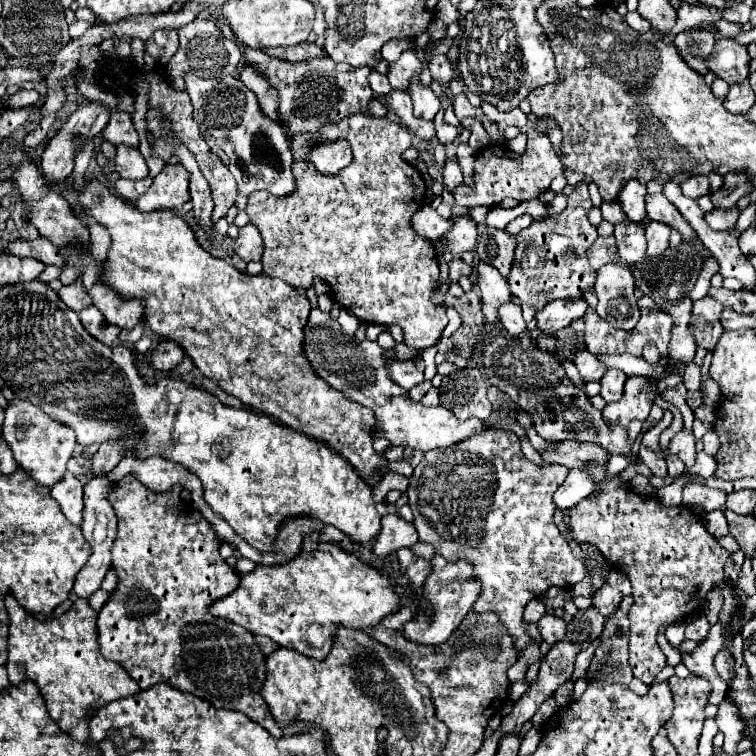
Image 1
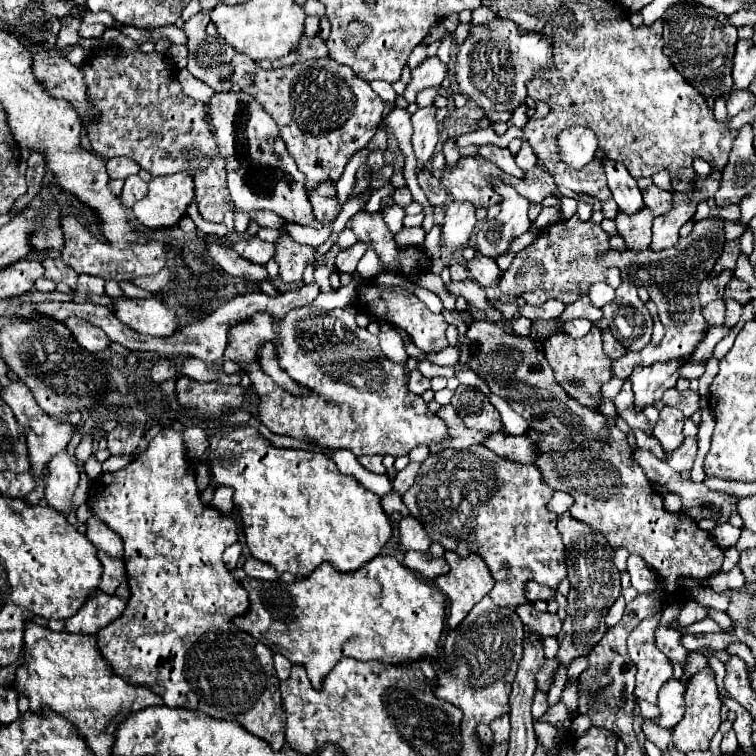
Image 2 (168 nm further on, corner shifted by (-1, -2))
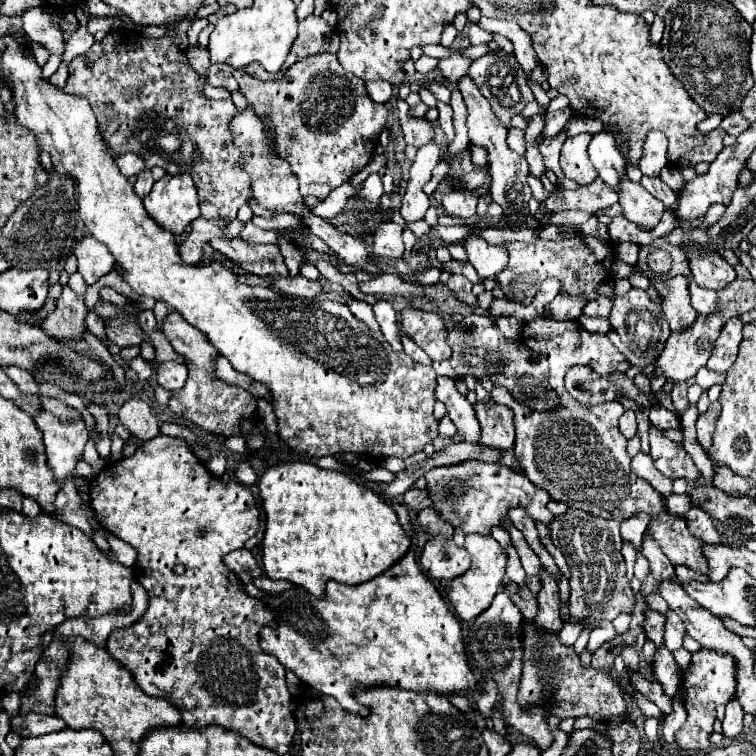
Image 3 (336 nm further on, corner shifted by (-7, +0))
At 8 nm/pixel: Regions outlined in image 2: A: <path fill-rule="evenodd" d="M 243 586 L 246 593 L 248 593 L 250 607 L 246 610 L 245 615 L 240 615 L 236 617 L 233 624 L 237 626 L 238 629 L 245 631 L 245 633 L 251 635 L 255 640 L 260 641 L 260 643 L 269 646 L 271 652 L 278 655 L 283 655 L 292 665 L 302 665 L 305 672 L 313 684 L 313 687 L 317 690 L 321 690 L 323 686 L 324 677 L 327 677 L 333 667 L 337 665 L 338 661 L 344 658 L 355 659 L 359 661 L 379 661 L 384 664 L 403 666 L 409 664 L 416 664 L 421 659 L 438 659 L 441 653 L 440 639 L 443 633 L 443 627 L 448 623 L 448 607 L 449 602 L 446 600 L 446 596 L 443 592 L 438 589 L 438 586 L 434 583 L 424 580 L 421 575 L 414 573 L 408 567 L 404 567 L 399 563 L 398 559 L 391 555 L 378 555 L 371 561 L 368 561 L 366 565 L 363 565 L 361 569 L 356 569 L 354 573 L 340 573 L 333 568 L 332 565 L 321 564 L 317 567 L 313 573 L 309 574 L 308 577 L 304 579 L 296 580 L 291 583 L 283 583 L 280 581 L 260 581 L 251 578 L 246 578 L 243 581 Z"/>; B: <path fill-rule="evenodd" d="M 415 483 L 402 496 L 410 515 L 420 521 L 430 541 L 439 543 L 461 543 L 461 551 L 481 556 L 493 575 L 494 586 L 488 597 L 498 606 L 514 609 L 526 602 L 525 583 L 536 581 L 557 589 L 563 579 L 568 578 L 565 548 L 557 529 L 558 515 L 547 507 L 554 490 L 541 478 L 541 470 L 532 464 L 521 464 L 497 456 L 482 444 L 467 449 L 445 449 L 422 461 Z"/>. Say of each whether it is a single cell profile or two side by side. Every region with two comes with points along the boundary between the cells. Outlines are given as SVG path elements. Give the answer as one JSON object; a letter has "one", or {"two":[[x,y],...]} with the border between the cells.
{"A":"one","B":"one"}

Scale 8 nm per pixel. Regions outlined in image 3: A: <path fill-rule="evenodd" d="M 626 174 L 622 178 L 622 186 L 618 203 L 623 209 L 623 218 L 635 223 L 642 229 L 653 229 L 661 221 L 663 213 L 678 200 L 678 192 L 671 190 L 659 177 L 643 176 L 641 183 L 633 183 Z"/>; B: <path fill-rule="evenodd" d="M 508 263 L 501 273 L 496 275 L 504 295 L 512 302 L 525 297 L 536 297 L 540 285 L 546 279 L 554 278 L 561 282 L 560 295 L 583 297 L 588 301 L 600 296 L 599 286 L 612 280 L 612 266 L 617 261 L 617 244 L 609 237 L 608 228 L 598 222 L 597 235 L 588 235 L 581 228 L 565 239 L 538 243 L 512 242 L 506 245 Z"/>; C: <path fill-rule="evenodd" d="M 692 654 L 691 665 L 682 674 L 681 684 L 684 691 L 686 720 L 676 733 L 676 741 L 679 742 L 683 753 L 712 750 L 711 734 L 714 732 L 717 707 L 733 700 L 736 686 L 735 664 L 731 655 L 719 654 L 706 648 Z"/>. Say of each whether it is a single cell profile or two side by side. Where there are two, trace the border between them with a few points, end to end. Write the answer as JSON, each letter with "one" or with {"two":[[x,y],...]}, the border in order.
{"A":{"two":[[640,184],[658,198],[666,208]]},"B":"one","C":"one"}

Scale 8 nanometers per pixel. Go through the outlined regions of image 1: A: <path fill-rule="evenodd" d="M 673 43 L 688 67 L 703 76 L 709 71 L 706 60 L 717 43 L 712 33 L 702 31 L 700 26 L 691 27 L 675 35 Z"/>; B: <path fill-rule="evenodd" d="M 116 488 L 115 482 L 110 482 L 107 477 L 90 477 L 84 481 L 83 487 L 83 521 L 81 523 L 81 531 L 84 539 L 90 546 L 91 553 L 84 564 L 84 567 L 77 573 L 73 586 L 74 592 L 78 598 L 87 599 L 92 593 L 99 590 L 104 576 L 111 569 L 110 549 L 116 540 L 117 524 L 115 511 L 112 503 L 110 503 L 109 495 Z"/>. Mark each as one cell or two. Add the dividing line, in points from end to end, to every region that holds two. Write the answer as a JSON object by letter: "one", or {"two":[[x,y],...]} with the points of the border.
{"A":"one","B":"one"}

